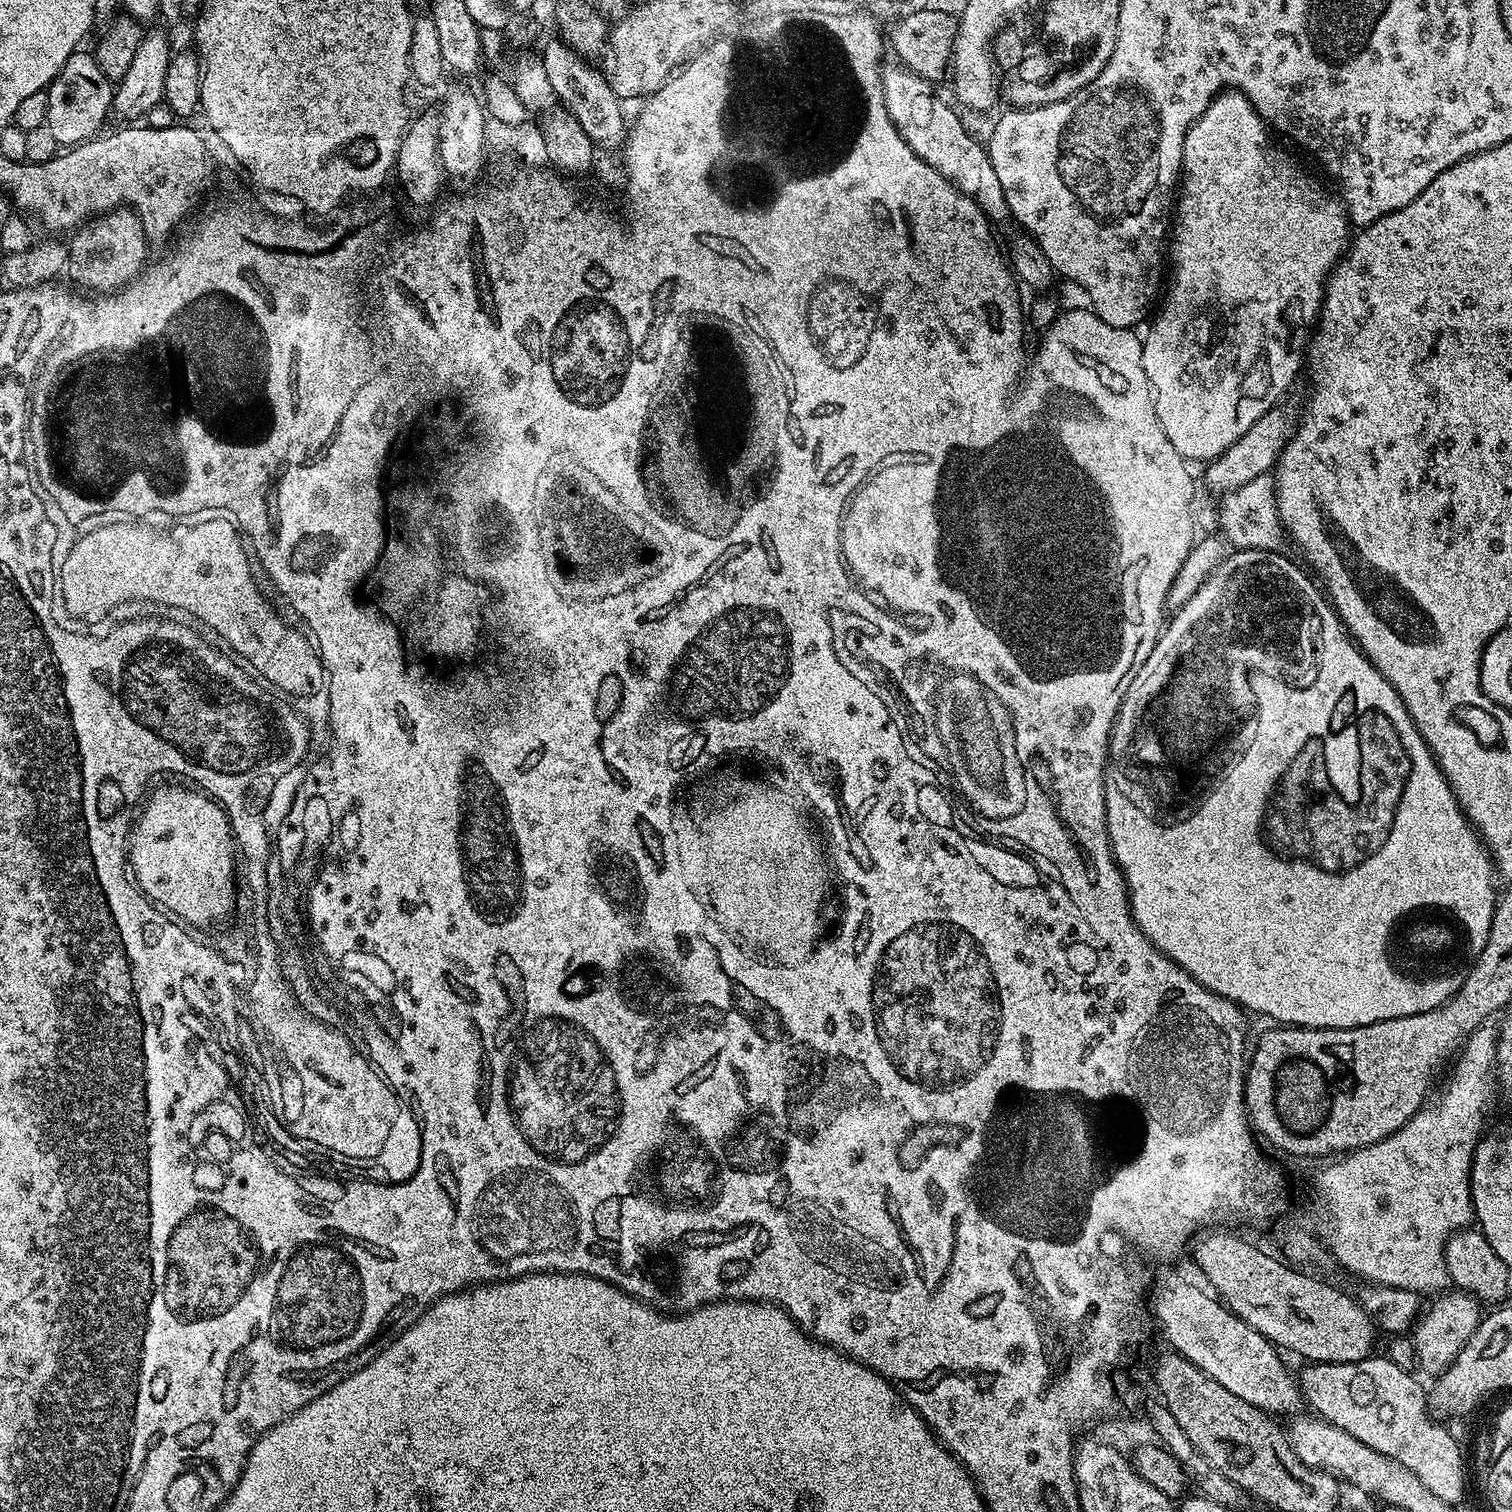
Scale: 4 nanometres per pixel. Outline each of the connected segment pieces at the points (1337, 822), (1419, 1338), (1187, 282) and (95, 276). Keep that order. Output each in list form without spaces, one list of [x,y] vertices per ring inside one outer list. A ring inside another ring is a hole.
[[[1258,548],[1236,550],[1226,555],[1193,597],[1181,608],[1175,609],[1173,616],[1176,617],[1173,618],[1172,625],[1169,628],[1167,625],[1162,632],[1164,653],[1158,656],[1158,659],[1150,658],[1150,668],[1156,669],[1160,664],[1162,680],[1166,680],[1174,658],[1178,658],[1186,646],[1186,704],[1170,704],[1170,716],[1158,718],[1156,732],[1154,732],[1156,738],[1148,740],[1150,746],[1132,744],[1134,750],[1132,758],[1142,754],[1150,754],[1150,758],[1156,758],[1154,762],[1162,764],[1162,768],[1168,770],[1172,780],[1178,784],[1180,796],[1186,796],[1186,782],[1188,788],[1200,788],[1202,792],[1206,792],[1196,804],[1196,814],[1187,821],[1187,824],[1174,828],[1176,832],[1180,832],[1180,836],[1174,838],[1174,848],[1178,850],[1170,850],[1170,854],[1174,856],[1182,858],[1184,854],[1196,860],[1196,874],[1192,874],[1192,882],[1190,880],[1186,882],[1186,914],[1182,912],[1184,904],[1166,904],[1168,892],[1164,890],[1164,886],[1170,882],[1144,882],[1142,876],[1138,876],[1138,874],[1148,876],[1150,870],[1154,870],[1156,874],[1156,870],[1160,870],[1160,866],[1152,864],[1150,860],[1144,860],[1144,850],[1148,852],[1150,840],[1166,838],[1168,842],[1172,840],[1172,836],[1168,836],[1168,832],[1162,834],[1158,828],[1153,828],[1148,820],[1141,821],[1142,814],[1134,810],[1134,802],[1130,802],[1126,794],[1117,790],[1108,790],[1104,793],[1106,810],[1110,810],[1110,802],[1112,802],[1112,817],[1106,814],[1112,856],[1115,857],[1120,871],[1124,873],[1124,883],[1128,885],[1128,902],[1132,906],[1132,917],[1136,920],[1136,925],[1144,931],[1146,938],[1150,938],[1156,948],[1162,950],[1174,963],[1182,966],[1215,996],[1233,1000],[1249,1013],[1261,1012],[1262,1015],[1269,1016],[1277,1025],[1301,1028],[1357,1028],[1390,1018],[1422,1014],[1426,1010],[1440,1008],[1455,994],[1457,988],[1454,986],[1454,981],[1432,980],[1432,984],[1421,986],[1421,984],[1408,984],[1408,980],[1400,980],[1400,976],[1396,976],[1396,972],[1388,968],[1388,960],[1384,960],[1384,935],[1390,934],[1407,917],[1404,915],[1414,911],[1415,908],[1417,911],[1423,910],[1427,904],[1448,904],[1448,908],[1456,908],[1464,924],[1468,924],[1468,932],[1472,932],[1472,941],[1476,943],[1476,948],[1484,948],[1486,938],[1490,938],[1492,919],[1496,914],[1498,873],[1487,847],[1482,843],[1476,829],[1468,823],[1467,816],[1460,808],[1451,786],[1448,785],[1448,779],[1444,776],[1440,765],[1436,763],[1432,751],[1428,749],[1424,735],[1416,729],[1415,722],[1410,718],[1404,699],[1357,648],[1355,640],[1348,635],[1344,625],[1340,623],[1340,617],[1336,615],[1336,610],[1326,599],[1325,593],[1318,587],[1317,581],[1315,579],[1312,581],[1294,561],[1287,560],[1282,555],[1279,551],[1264,551]],[[1276,604],[1284,604],[1284,608],[1312,608],[1312,612],[1316,612],[1316,632],[1320,632],[1320,648],[1324,648],[1324,668],[1320,668],[1320,680],[1316,680],[1312,688],[1304,688],[1304,692],[1288,692],[1288,688],[1280,688],[1280,680],[1276,680],[1276,672],[1268,672],[1268,632],[1276,632]],[[1342,726],[1349,726],[1348,730],[1344,732]],[[1350,728],[1352,732],[1356,732],[1356,784],[1348,784],[1348,796],[1344,796],[1346,768],[1344,768],[1342,740],[1346,736],[1350,740]],[[1122,804],[1126,804],[1124,814],[1132,822],[1128,822],[1126,818],[1122,822]],[[1362,862],[1364,868],[1360,868],[1360,872],[1352,872],[1352,876],[1340,876],[1340,880],[1336,880],[1340,872],[1352,870]],[[1156,886],[1160,898],[1156,898],[1154,894]],[[1166,908],[1178,908],[1180,912],[1168,914]]]
[[[1444,1290],[1435,1297],[1432,1305],[1421,1311],[1419,1320],[1414,1325],[1411,1340],[1416,1347],[1416,1362],[1419,1371],[1429,1372],[1432,1378],[1445,1372],[1454,1362],[1454,1358],[1470,1342],[1474,1330],[1482,1319],[1482,1304],[1473,1293],[1459,1290]]]
[[[1224,90],[1215,96],[1206,106],[1206,110],[1197,118],[1184,143],[1184,163],[1182,165],[1182,183],[1178,188],[1178,199],[1174,204],[1174,223],[1170,232],[1170,264],[1176,267],[1172,276],[1172,285],[1167,285],[1166,295],[1155,313],[1156,321],[1143,337],[1142,366],[1146,370],[1146,378],[1152,387],[1152,397],[1156,403],[1158,422],[1174,450],[1184,457],[1185,461],[1206,460],[1219,461],[1220,455],[1235,449],[1251,430],[1258,418],[1276,407],[1285,399],[1288,387],[1296,380],[1306,364],[1306,349],[1314,335],[1314,329],[1320,319],[1320,309],[1324,306],[1324,286],[1328,283],[1328,275],[1340,263],[1350,243],[1350,221],[1348,212],[1339,195],[1327,192],[1298,161],[1287,156],[1272,141],[1273,133],[1269,125],[1256,112],[1247,96],[1239,90]]]
[[[123,207],[114,208],[102,216],[93,216],[88,223],[81,224],[71,233],[68,248],[66,276],[80,287],[77,289],[88,294],[115,294],[140,275],[149,259],[150,244],[138,214]]]

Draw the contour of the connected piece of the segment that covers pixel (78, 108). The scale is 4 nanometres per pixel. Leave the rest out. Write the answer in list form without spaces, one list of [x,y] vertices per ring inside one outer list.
[[[78,50],[70,57],[46,91],[46,124],[61,146],[75,146],[93,139],[103,129],[100,127],[104,119],[112,112],[113,81],[98,70],[95,55],[88,53],[87,56],[84,50]]]

